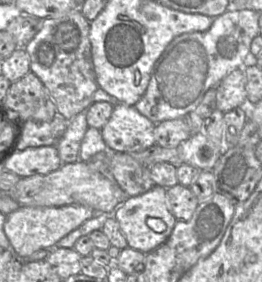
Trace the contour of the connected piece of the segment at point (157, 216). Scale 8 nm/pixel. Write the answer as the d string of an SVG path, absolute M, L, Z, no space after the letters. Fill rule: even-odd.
M157 185L144 194L127 197L114 211L113 217L118 222L128 247L144 254L148 254L164 244L177 221L168 206L167 189Z

